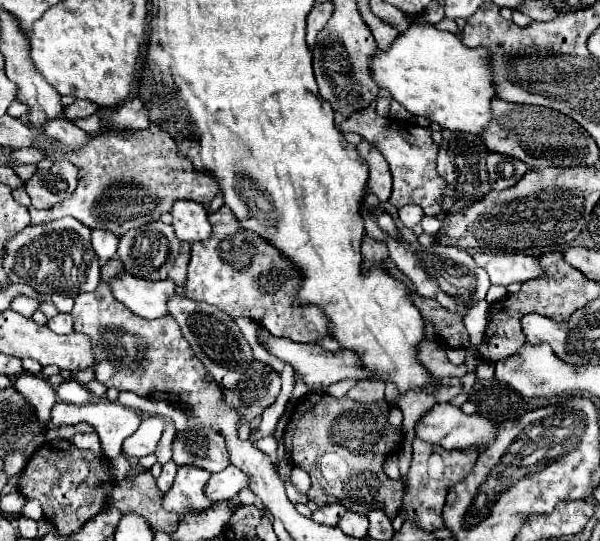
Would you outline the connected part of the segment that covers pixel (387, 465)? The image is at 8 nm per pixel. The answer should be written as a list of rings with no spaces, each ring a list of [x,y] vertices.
[[[392,454],[386,462],[384,462],[384,474],[388,476],[388,478],[392,478],[392,480],[398,480],[400,478],[400,472],[398,472],[398,456],[396,454]]]

